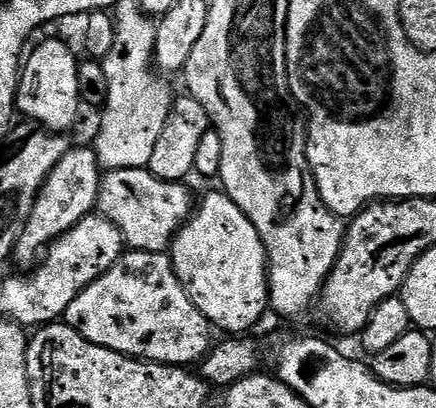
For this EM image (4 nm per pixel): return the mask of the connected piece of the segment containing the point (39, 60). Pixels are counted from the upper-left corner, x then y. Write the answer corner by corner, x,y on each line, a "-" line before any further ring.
45,42
37,46
24,59
21,77
17,84
16,109
21,110
46,130
69,132
77,122
77,109
82,109
79,92
79,58
76,58
61,42

